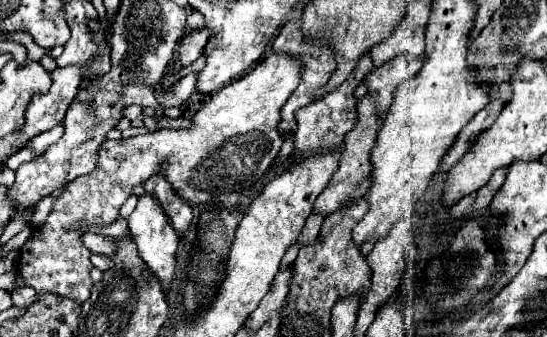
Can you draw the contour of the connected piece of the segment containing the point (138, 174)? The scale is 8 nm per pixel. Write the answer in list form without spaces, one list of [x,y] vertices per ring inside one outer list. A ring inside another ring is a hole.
[[[272,53],[256,69],[222,87],[202,105],[188,129],[160,129],[130,139],[104,141],[96,153],[94,171],[66,187],[46,221],[36,227],[36,233],[32,229],[32,235],[22,245],[16,271],[24,277],[24,285],[84,303],[92,289],[92,263],[90,251],[82,243],[86,229],[80,229],[78,223],[112,225],[132,189],[146,183],[154,173],[164,173],[166,181],[188,205],[202,205],[224,193],[248,191],[264,177],[284,143],[278,133],[280,107],[296,89],[296,81],[300,81],[296,65]]]

